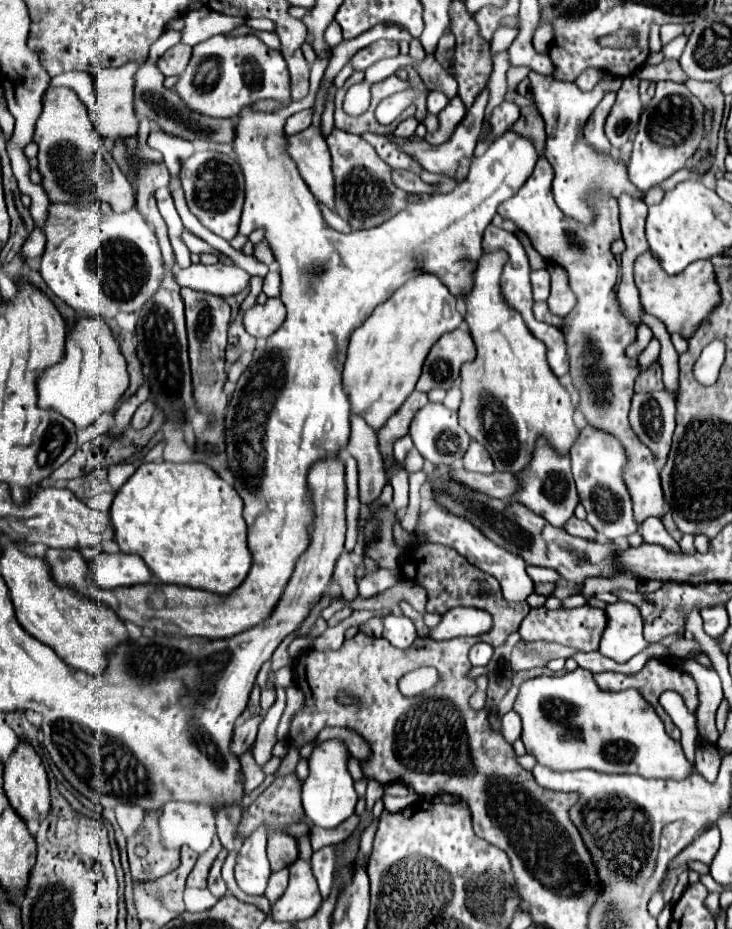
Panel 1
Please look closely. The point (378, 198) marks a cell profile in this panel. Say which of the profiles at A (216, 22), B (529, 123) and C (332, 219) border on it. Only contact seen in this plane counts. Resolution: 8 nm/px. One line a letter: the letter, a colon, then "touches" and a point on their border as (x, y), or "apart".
A: apart
B: apart
C: touches (344, 220)

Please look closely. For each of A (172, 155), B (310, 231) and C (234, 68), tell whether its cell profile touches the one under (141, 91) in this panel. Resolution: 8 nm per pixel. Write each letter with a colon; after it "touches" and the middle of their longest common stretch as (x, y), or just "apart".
A: touches (172, 134)
B: touches (234, 129)
C: touches (197, 111)

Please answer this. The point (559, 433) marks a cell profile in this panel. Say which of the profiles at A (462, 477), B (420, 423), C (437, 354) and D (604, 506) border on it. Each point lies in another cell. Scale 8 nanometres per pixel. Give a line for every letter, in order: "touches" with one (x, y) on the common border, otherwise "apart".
A: touches (505, 471)
B: touches (461, 425)
C: touches (475, 351)
D: touches (575, 441)

